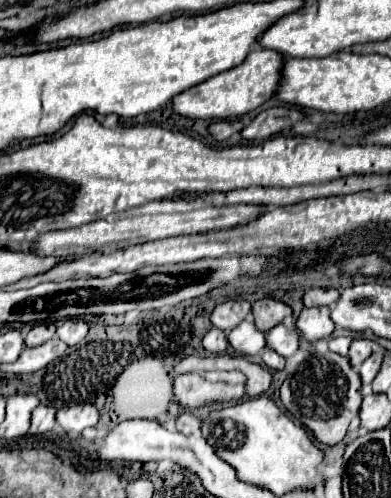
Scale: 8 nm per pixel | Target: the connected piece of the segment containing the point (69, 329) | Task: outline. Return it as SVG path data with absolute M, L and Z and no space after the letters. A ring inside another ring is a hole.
M65 320L57 326L57 336L67 344L73 346L77 342L81 342L87 336L87 324L83 320Z

